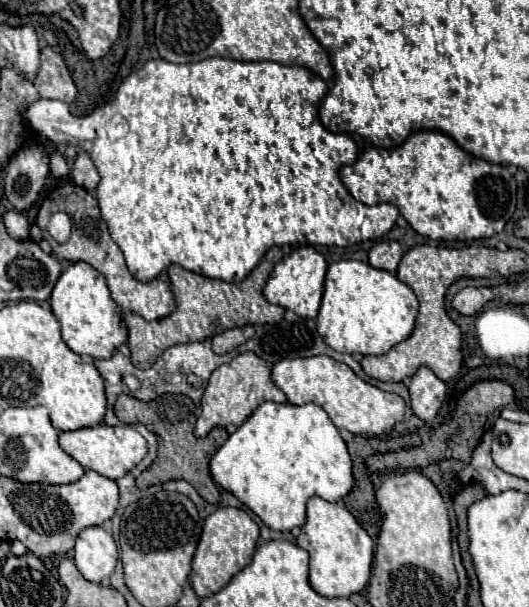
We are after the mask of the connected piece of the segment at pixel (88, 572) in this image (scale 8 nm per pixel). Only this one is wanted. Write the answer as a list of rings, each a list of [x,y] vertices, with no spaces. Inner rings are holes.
[[[101,525],[83,529],[75,541],[75,565],[87,581],[101,583],[105,581],[115,565],[119,553],[109,531]]]

